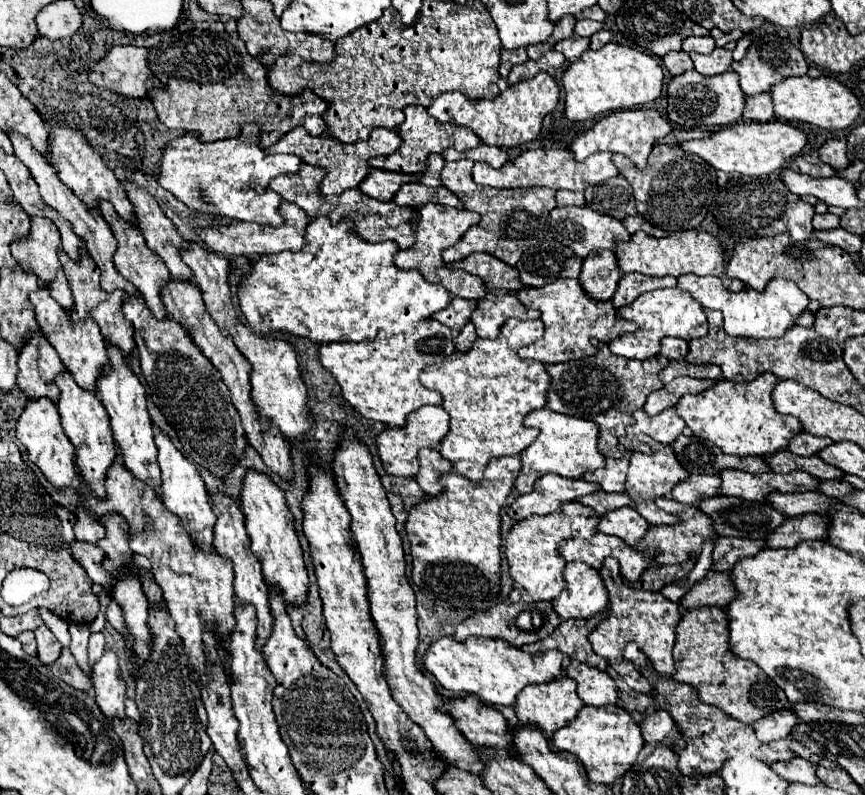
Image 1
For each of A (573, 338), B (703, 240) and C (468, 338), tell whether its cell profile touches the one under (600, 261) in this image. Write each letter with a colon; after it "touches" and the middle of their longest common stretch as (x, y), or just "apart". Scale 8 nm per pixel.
A: touches (589, 295)
B: touches (617, 263)
C: apart

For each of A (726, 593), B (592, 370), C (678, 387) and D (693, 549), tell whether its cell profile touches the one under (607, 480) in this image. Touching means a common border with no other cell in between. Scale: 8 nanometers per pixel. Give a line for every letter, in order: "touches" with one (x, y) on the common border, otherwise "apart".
A: apart
B: touches (616, 457)
C: apart
D: apart

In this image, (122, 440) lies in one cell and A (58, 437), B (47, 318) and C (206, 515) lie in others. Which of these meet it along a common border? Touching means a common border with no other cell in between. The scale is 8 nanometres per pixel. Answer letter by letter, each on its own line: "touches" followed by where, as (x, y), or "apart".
A: apart
B: touches (107, 354)
C: touches (157, 459)

